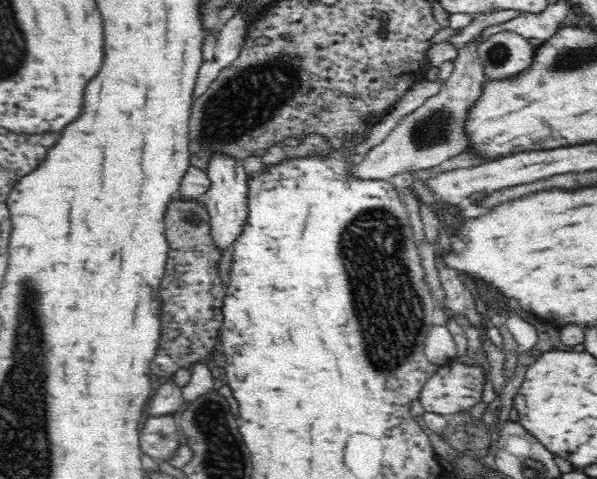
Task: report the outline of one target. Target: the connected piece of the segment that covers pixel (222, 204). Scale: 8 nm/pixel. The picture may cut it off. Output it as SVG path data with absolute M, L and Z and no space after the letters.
M214 155L209 160L209 165L205 173L210 179L211 186L202 194L201 202L206 207L206 212L210 216L210 245L215 246L217 250L217 258L212 264L212 269L218 277L218 283L226 288L229 278L229 266L232 264L233 242L236 237L243 231L247 222L247 181L248 177L242 167L243 163L230 159L230 157L222 157L222 155Z

